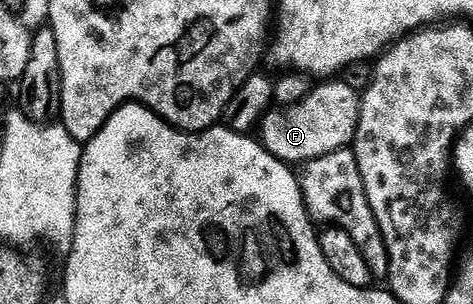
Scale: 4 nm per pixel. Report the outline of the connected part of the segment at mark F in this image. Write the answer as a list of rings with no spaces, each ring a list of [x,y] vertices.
[[[329,79],[310,88],[308,95],[290,109],[265,114],[259,126],[259,140],[265,150],[286,163],[314,161],[352,146],[357,136],[362,94],[345,85],[344,80]]]

